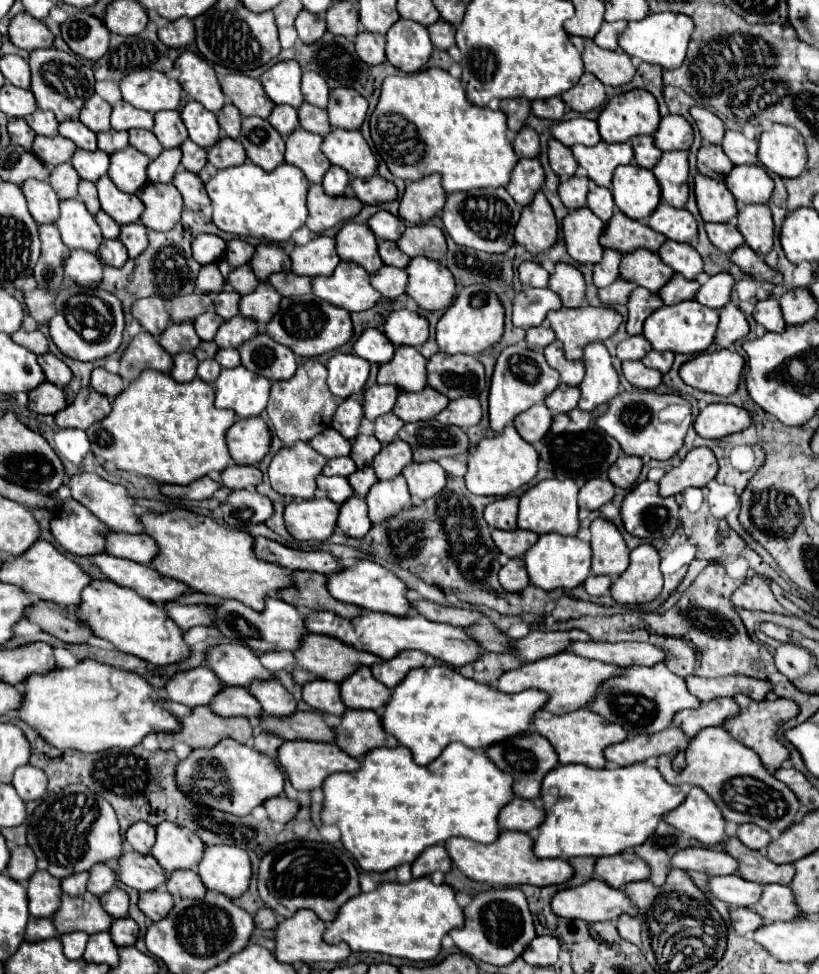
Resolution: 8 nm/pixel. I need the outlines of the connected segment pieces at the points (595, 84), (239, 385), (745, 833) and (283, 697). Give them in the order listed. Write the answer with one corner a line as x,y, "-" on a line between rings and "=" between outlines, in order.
584,72
576,86
572,86
568,92
560,94
566,106
570,106
576,112
590,112
594,108
600,108
606,100
606,86
596,78
=
244,366
222,370
214,382
216,408
230,408
238,418
260,416
270,394
270,380
258,376
=
742,824
742,826
738,826
736,836
738,836
740,842
742,842
744,846
748,846
750,850
764,850
764,848
768,848
768,844
772,842
770,834
764,832
762,828
758,828
756,824
=
266,680
266,682
252,684
250,686
250,692
262,704
264,714
268,714
268,716
284,718
284,716
292,716
292,712
296,712
296,700
276,680

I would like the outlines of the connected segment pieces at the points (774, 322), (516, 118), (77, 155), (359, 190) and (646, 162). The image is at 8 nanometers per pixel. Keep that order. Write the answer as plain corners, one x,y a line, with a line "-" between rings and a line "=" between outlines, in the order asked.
766,298
766,300
756,302
752,316
758,324
762,324
770,332
784,332
784,328
786,328
780,304
776,298
=
512,98
512,100
502,100
500,110
508,118
508,128
512,132
518,132
524,126
524,120
530,114
530,100
524,98
=
76,150
70,162
74,164
80,178
90,180
90,182
96,182
100,176
104,176
108,172
108,166
110,166
110,158
102,150
94,150
94,152
=
378,174
372,176
370,180
352,178
350,190
362,204
384,204
390,200
396,200
396,196
398,196
396,186
=
636,136
630,142
634,148
634,160
640,168
652,168
658,162
658,158
662,156
662,152
654,148
652,136

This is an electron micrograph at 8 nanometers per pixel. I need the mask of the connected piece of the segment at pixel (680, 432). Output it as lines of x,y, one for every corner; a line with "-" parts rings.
632,390
614,396
608,410
598,418
598,426
612,436
626,454
650,456
654,460
672,458
684,442
686,430
692,424
690,402
678,394
654,394
650,390

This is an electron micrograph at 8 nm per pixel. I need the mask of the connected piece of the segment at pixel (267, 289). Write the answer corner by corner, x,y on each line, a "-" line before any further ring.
260,282
252,294
244,294
240,300
240,314
256,320
260,326
266,326
270,318
278,312
282,296
268,284

